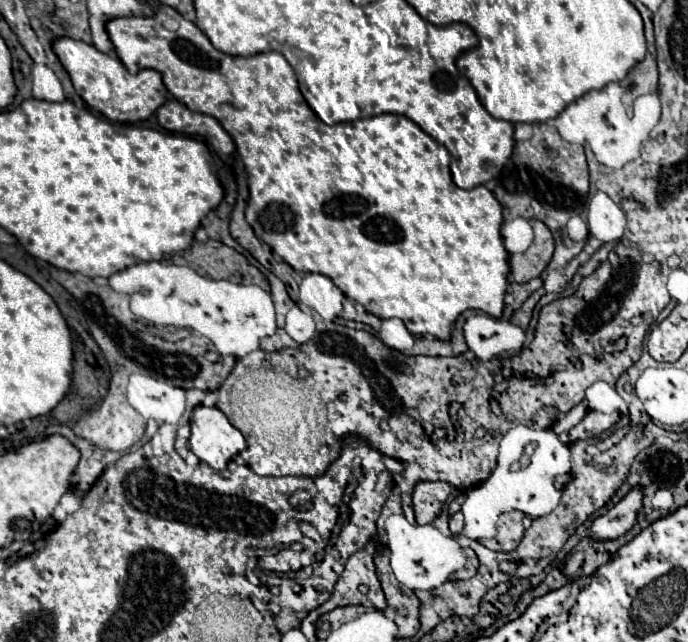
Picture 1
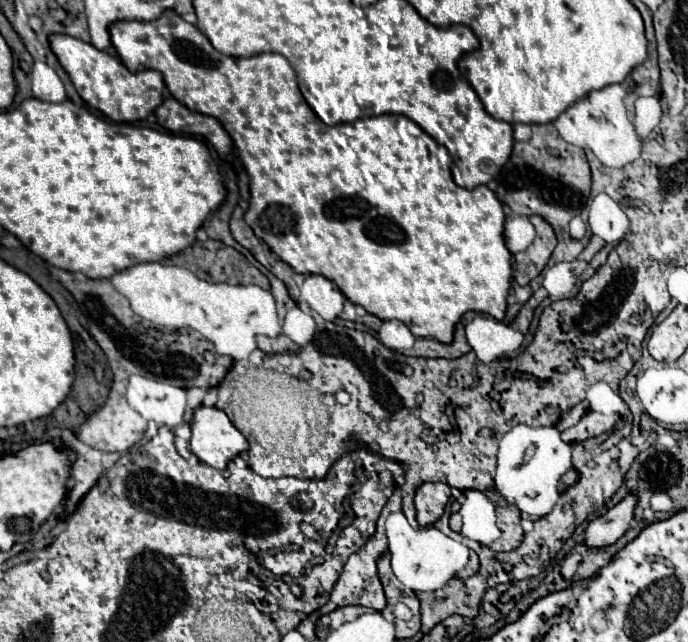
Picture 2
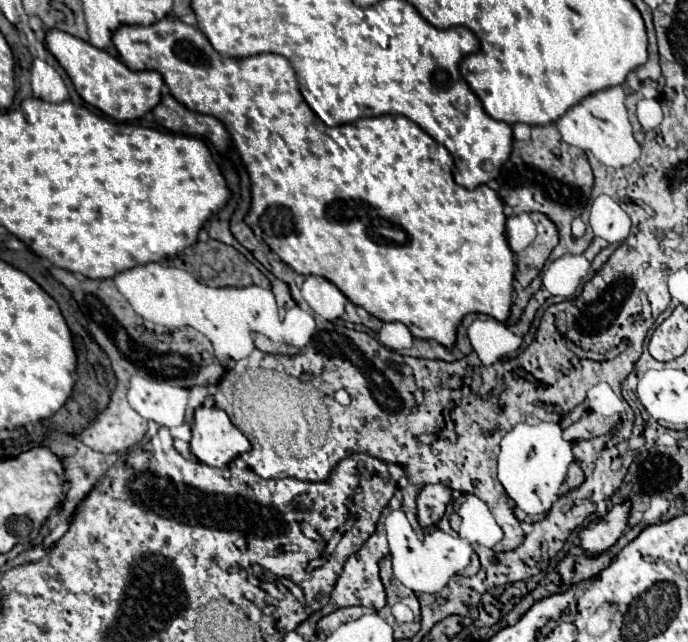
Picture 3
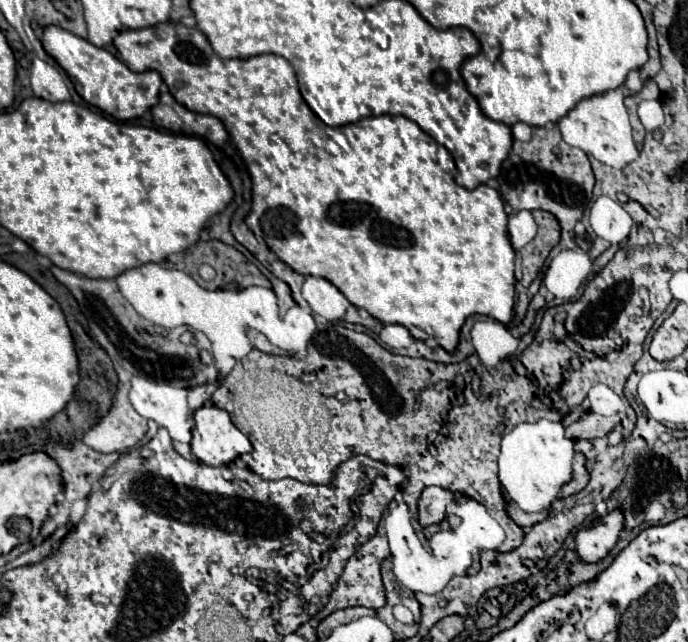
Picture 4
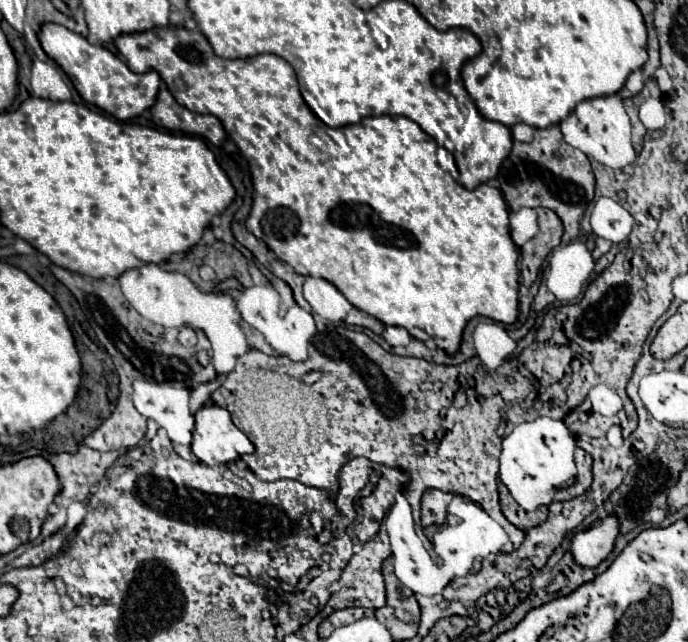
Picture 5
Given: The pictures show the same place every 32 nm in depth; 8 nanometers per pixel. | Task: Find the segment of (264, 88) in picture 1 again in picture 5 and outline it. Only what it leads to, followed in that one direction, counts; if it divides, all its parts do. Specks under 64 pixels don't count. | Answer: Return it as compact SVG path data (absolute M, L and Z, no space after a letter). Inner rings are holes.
M154 28L146 30L140 34L124 34L116 38L116 48L120 54L126 58L128 68L132 72L148 72L156 70L162 80L168 84L172 96L176 102L190 112L198 114L214 114L230 134L230 138L236 142L240 152L250 164L252 170L252 182L254 182L254 204L250 210L250 216L246 220L246 228L262 242L268 244L270 250L276 252L276 256L290 264L298 274L302 276L316 276L324 278L330 284L334 284L346 300L356 306L358 310L378 318L384 326L400 326L406 328L416 340L434 340L440 350L444 350L448 356L456 354L462 342L462 332L468 324L470 318L474 316L484 316L502 324L512 324L518 320L518 248L510 236L510 226L508 226L508 206L504 202L504 196L498 188L492 188L488 184L480 184L474 190L466 190L458 183L458 168L454 157L444 147L439 147L414 120L404 118L404 116L368 116L362 118L354 126L344 126L344 128L328 128L304 102L298 90L298 80L294 68L280 56L274 54L260 54L254 58L246 60L224 60L218 58L212 52L212 46L208 40L198 34L190 32L186 28Z

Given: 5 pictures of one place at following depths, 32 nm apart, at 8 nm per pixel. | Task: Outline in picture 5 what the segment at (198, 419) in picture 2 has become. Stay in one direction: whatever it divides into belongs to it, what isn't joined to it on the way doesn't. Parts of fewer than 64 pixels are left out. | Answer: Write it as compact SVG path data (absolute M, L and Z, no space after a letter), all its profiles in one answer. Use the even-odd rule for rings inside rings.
M214 404L202 406L196 412L192 452L206 466L220 466L254 452L254 446L248 436L234 426L230 412Z

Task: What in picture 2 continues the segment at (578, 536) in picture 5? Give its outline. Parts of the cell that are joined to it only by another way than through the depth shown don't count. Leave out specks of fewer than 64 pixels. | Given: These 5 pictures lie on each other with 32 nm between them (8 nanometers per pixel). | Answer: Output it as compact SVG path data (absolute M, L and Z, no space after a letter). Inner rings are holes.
M628 496L610 508L604 516L594 518L584 530L584 544L588 548L606 548L614 544L632 524L632 500Z

